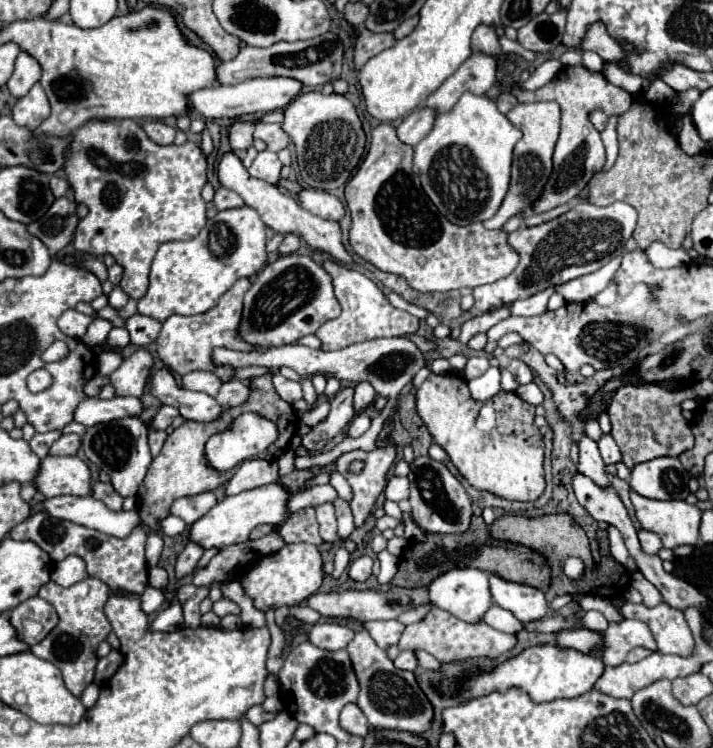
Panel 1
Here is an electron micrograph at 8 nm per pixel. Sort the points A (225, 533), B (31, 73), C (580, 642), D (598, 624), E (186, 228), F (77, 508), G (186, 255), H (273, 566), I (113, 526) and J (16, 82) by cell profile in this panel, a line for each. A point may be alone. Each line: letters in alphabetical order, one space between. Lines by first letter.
A
B J
C
D
E
F I
G
H

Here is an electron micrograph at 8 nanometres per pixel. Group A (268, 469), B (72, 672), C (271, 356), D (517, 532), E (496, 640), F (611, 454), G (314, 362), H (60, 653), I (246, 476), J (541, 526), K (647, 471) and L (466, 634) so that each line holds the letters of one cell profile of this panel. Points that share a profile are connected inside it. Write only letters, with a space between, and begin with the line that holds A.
A I
B H
C G
D J
E L
F
K

